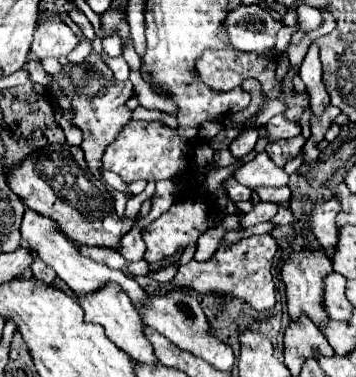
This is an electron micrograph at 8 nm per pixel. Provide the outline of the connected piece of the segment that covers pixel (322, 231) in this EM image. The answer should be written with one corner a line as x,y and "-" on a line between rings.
329,199
321,205
315,205
311,215
309,215
311,233
315,235
315,239
323,247
335,247
337,245
337,225
335,225
337,213
339,213
339,201

